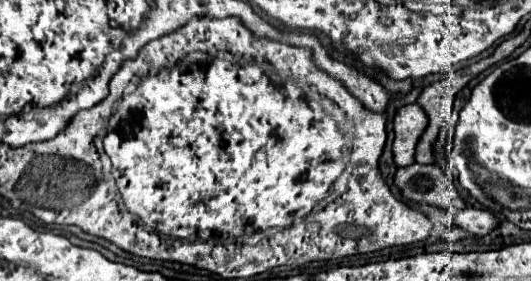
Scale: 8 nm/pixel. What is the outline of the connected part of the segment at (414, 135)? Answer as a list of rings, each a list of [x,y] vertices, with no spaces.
[[[406,105],[398,109],[394,117],[394,161],[398,167],[406,167],[414,163],[414,153],[418,139],[428,127],[428,117],[426,111],[420,105]]]

